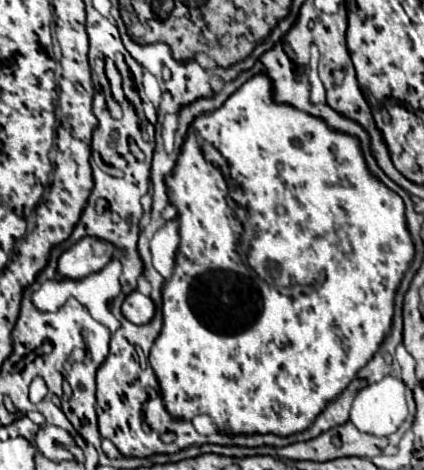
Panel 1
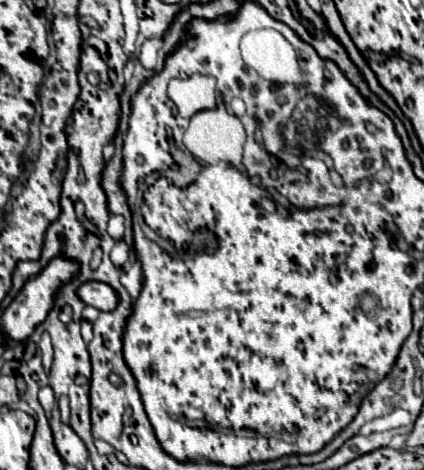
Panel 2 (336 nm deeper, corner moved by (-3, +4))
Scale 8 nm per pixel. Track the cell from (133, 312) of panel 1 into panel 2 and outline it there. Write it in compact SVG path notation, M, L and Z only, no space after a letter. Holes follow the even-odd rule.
M99 281L83 283L77 289L77 297L85 305L91 305L99 311L113 311L117 307L117 293L113 293L113 289L109 289L109 285L99 283Z

